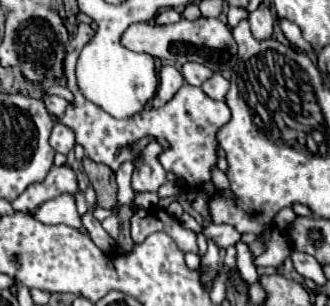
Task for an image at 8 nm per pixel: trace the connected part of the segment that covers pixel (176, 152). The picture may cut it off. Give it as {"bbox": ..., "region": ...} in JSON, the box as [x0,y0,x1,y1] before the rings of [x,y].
{"bbox":[56,23,230,189],"region":[[[86,23],[78,25],[76,37],[66,45],[64,75],[62,75],[62,79],[56,79],[58,83],[64,81],[64,85],[74,95],[74,103],[68,105],[66,115],[60,121],[64,125],[72,127],[72,131],[76,133],[76,143],[80,143],[84,147],[86,155],[92,161],[104,163],[116,171],[124,161],[134,161],[134,157],[138,157],[140,147],[134,147],[138,141],[162,139],[168,143],[168,147],[164,147],[164,151],[158,155],[158,161],[162,163],[162,167],[166,171],[172,171],[180,177],[178,183],[182,187],[198,189],[202,181],[210,181],[210,167],[216,165],[216,149],[218,149],[216,131],[230,119],[228,105],[224,101],[210,99],[200,87],[182,85],[180,91],[174,95],[174,99],[168,101],[164,107],[142,109],[140,113],[136,113],[128,119],[114,119],[110,113],[106,113],[104,109],[100,109],[98,105],[88,101],[76,85],[74,65],[80,55],[80,49],[84,47],[84,43],[88,43],[92,39],[92,35],[94,35],[94,31],[90,25],[86,25]]]}

